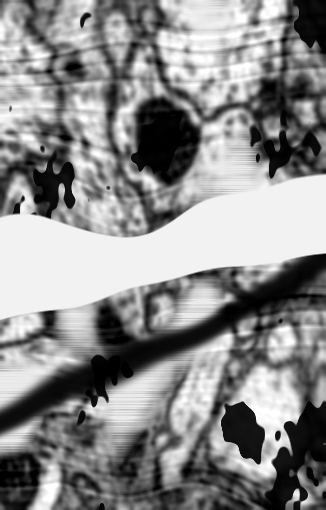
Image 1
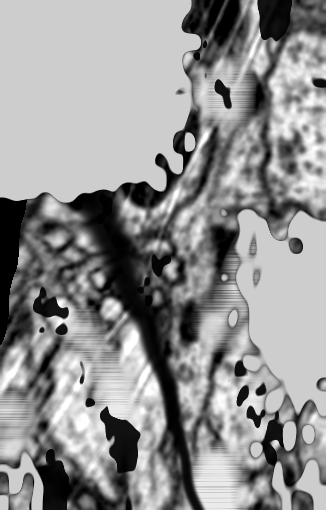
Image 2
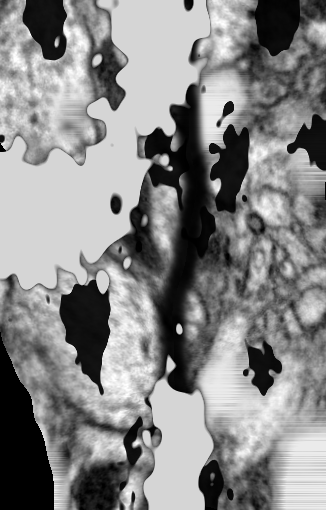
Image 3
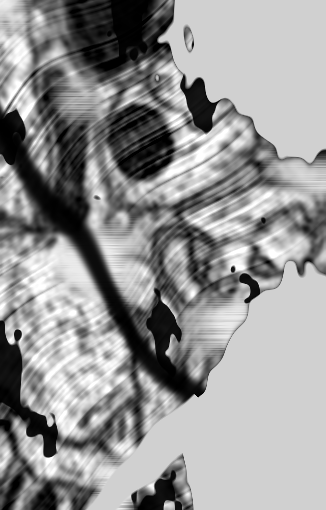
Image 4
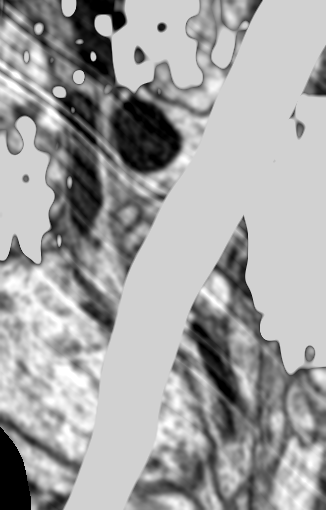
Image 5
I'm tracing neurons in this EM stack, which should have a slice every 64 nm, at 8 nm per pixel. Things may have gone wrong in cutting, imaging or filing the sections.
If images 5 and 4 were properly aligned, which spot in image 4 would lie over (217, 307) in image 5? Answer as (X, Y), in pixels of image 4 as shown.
(145, 300)

